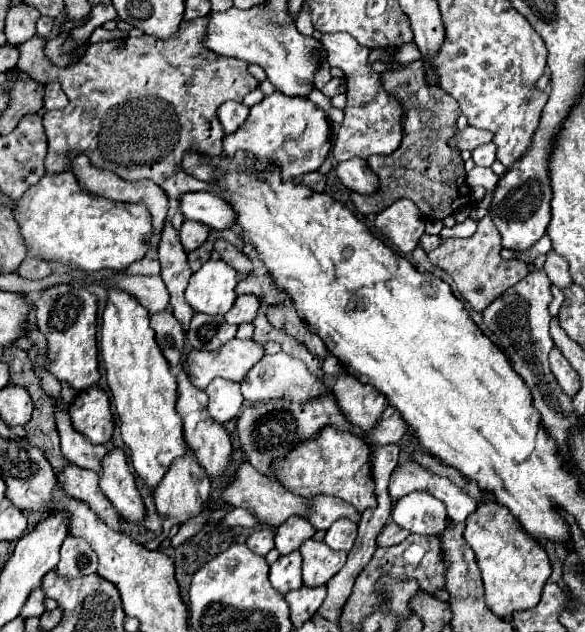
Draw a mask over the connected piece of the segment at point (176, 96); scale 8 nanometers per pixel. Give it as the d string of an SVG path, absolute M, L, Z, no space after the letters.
M195 18L195 20L183 20L179 24L179 30L167 38L155 38L155 36L139 36L139 38L121 38L121 40L109 40L109 42L97 42L89 44L85 56L67 68L59 68L51 64L51 60L45 56L45 36L35 34L25 44L19 46L21 58L17 62L17 68L27 72L31 78L35 78L39 84L59 82L63 92L69 98L69 104L61 110L47 112L43 116L45 134L49 140L49 154L45 158L47 172L63 172L69 170L71 158L77 154L87 154L91 164L111 170L121 178L127 180L153 180L157 186L161 186L169 198L179 198L187 192L209 192L213 190L211 182L201 182L197 178L191 178L181 168L181 158L187 150L197 150L201 154L219 156L223 154L223 126L217 116L217 108L227 102L243 102L243 98L257 88L257 80L247 72L247 62L239 58L228 58L211 54L203 46L203 34L207 30L207 18Z

